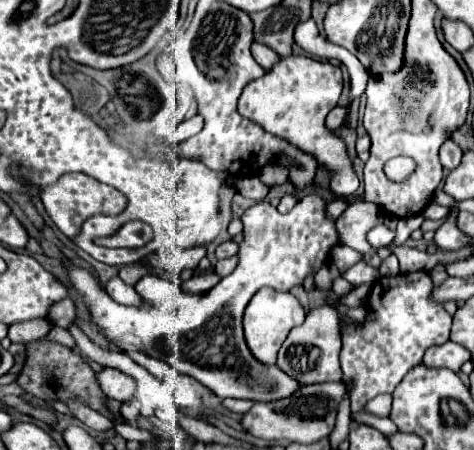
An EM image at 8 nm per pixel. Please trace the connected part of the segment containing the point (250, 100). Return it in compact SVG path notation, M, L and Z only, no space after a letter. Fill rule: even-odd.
M287 55L281 57L263 77L251 81L243 89L239 97L239 113L255 121L267 133L285 139L303 153L311 153L311 157L315 157L315 161L329 171L331 191L339 197L349 197L357 191L359 179L345 141L325 125L325 117L337 105L341 91L341 67L327 61L315 61L305 55Z

